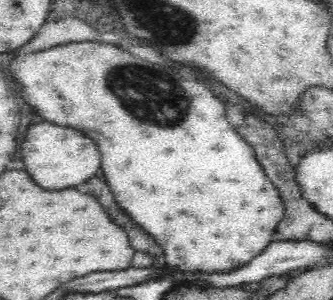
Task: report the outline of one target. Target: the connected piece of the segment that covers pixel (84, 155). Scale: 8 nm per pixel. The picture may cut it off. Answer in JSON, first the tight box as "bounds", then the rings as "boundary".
{"bounds":[20,123,101,191],"boundary":[[[38,123],[28,129],[20,155],[26,165],[26,173],[44,191],[62,191],[64,187],[76,187],[90,181],[100,171],[101,159],[98,147],[82,133],[70,127],[58,127],[50,123]]]}

